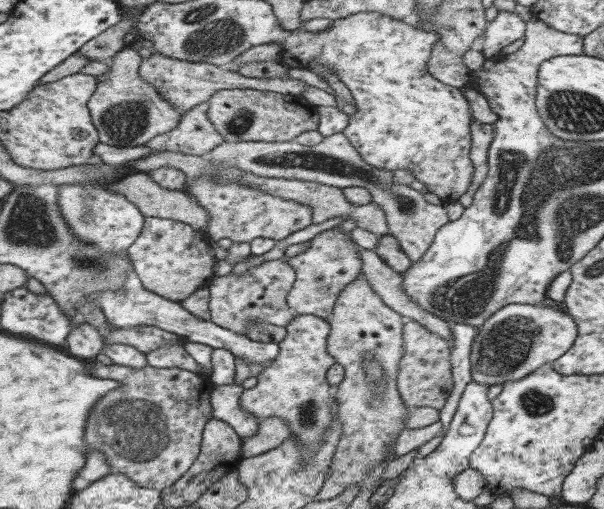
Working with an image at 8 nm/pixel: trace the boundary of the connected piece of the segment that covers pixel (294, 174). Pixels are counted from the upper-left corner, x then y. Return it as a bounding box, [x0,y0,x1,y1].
[206,132,448,262]

